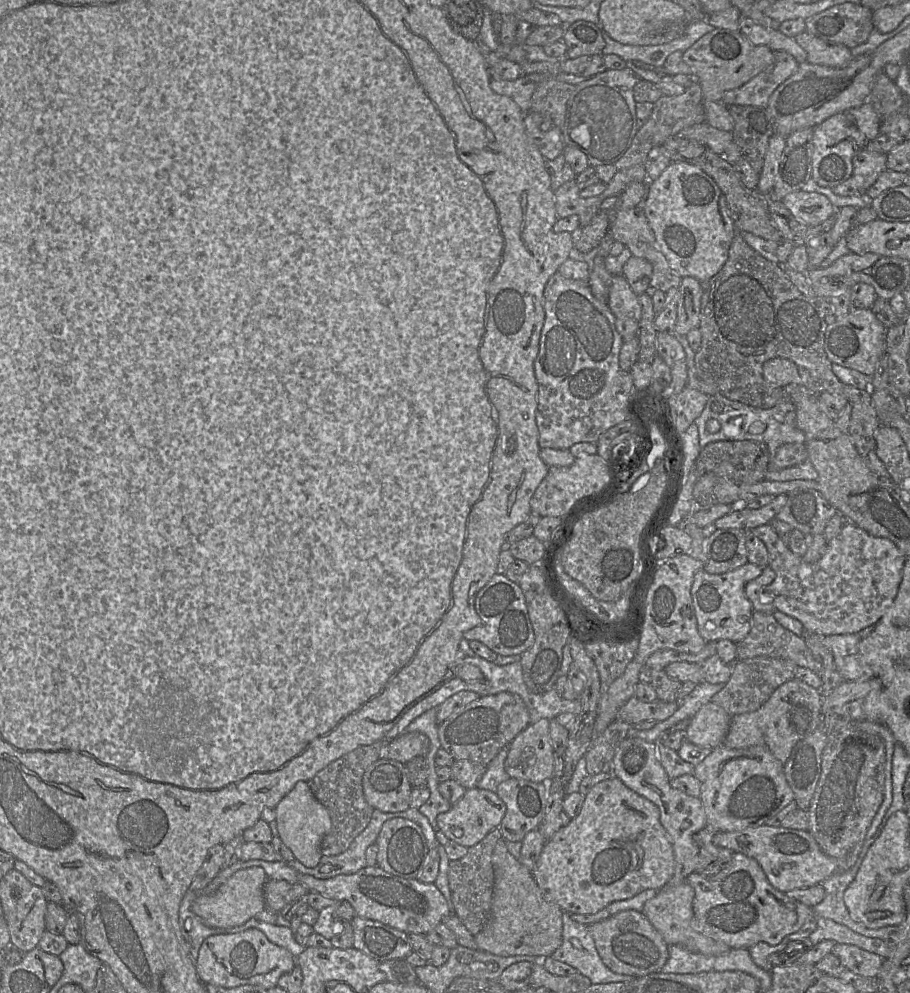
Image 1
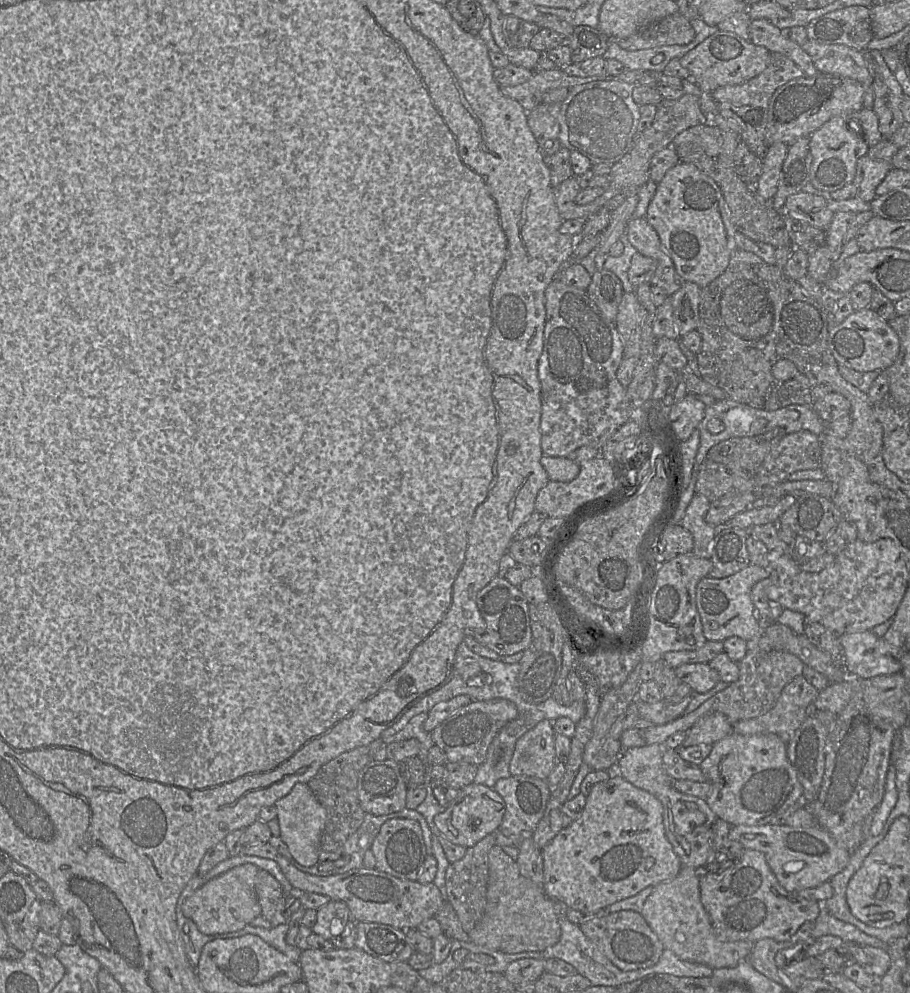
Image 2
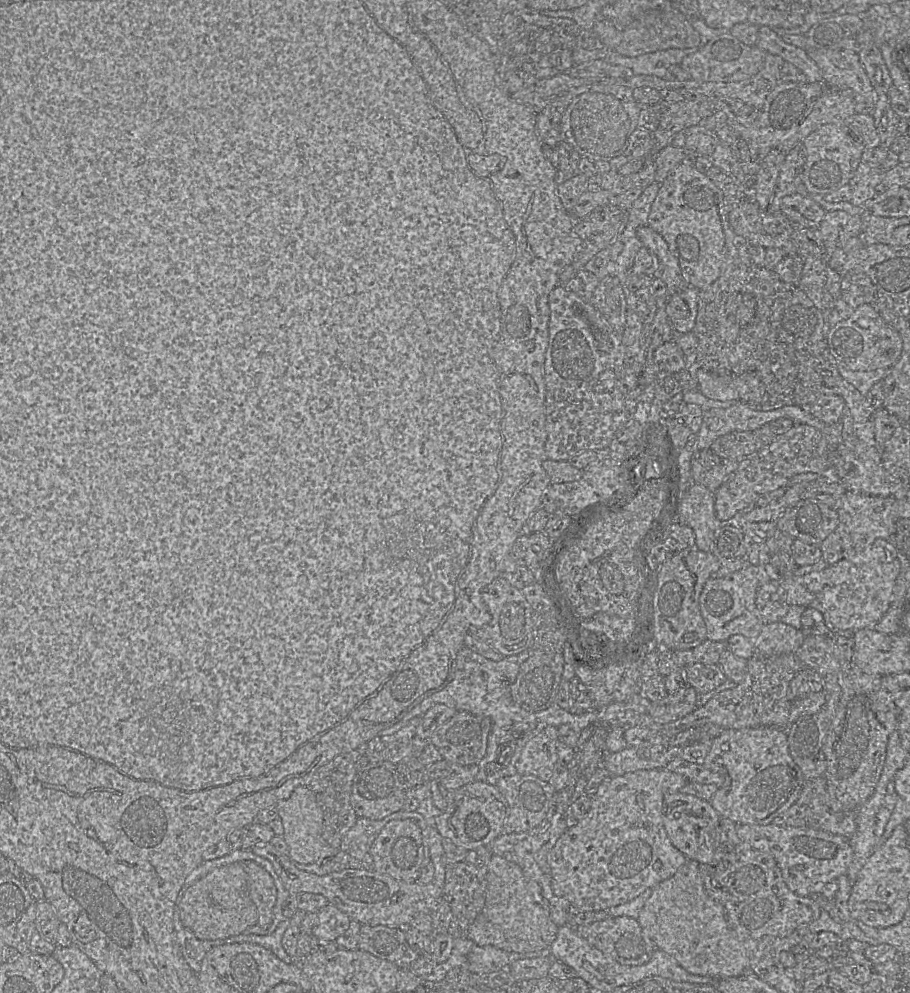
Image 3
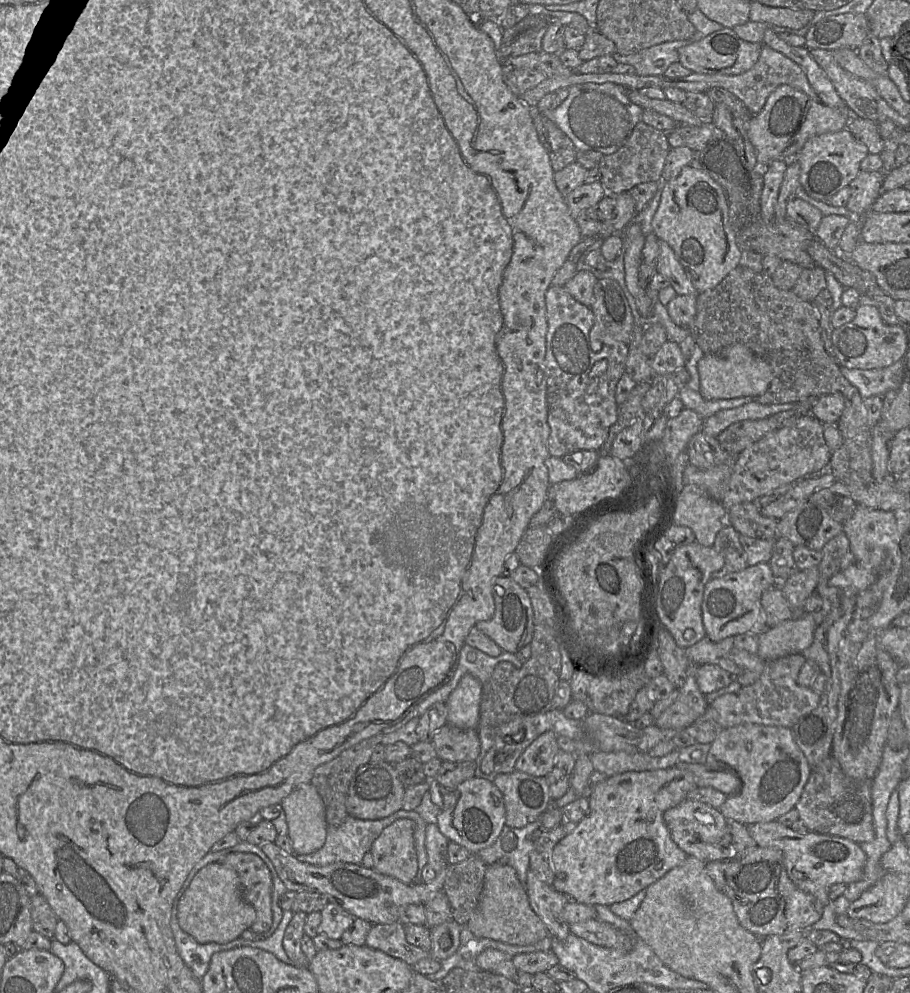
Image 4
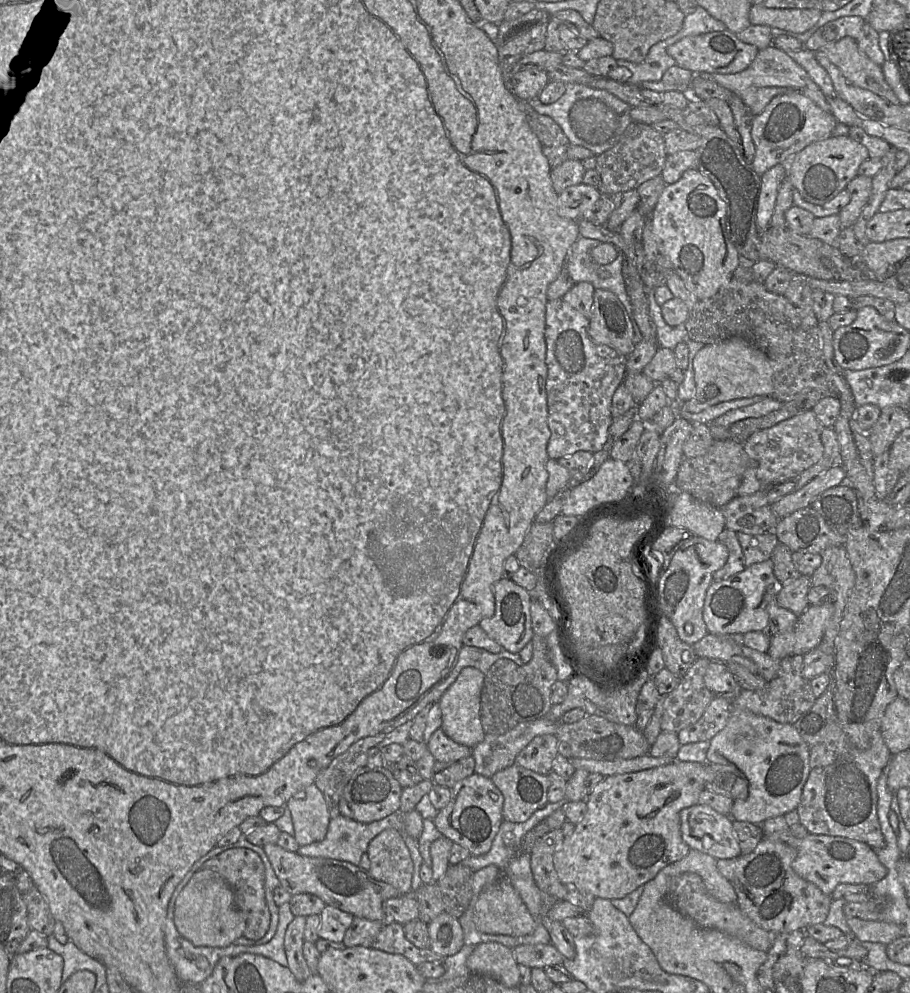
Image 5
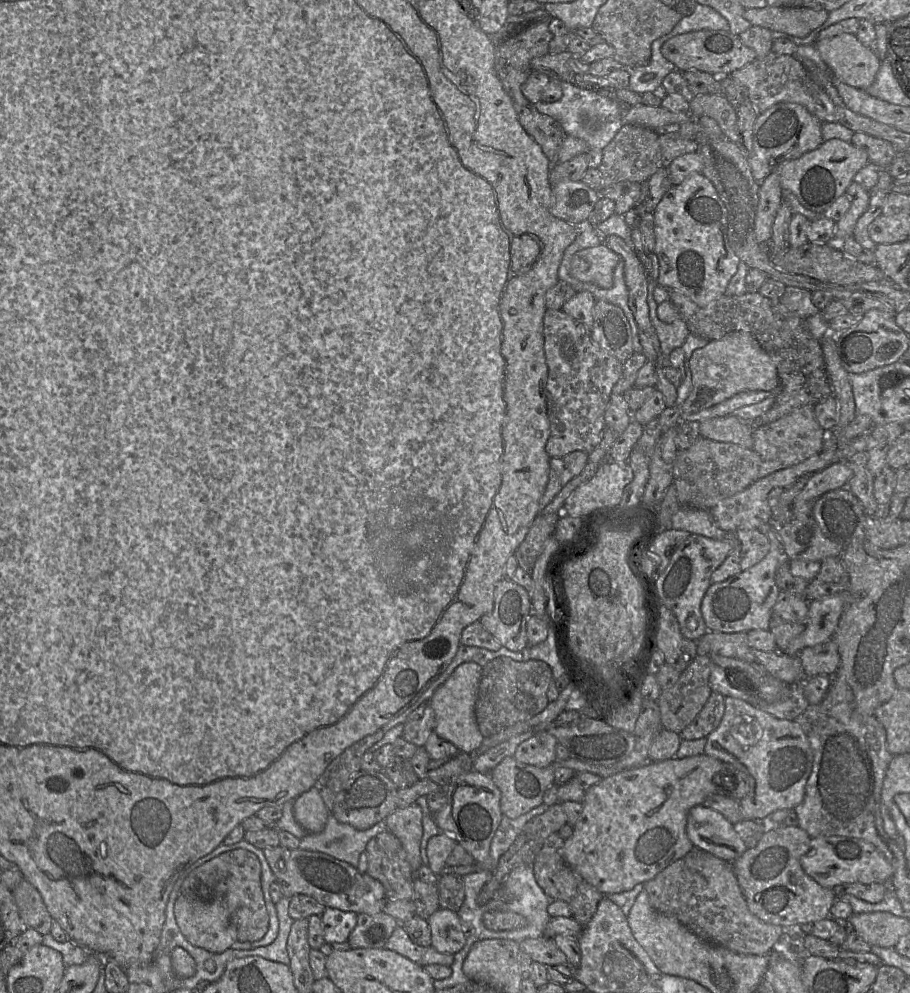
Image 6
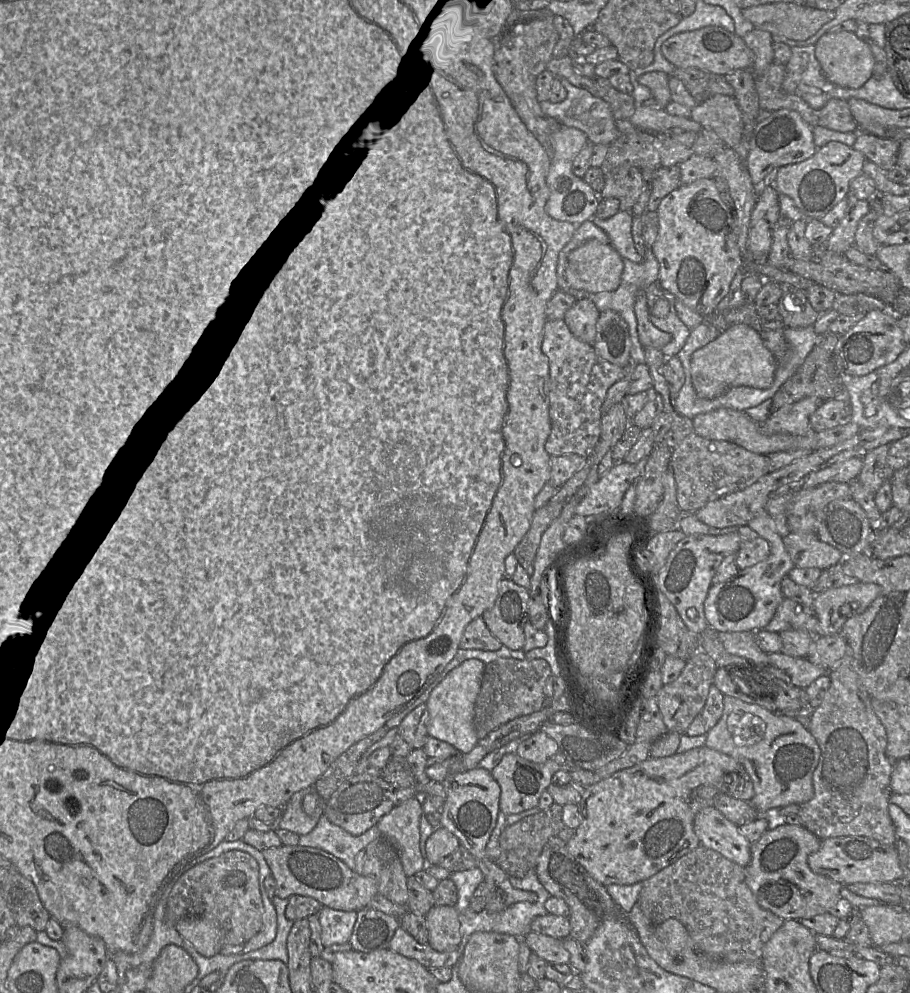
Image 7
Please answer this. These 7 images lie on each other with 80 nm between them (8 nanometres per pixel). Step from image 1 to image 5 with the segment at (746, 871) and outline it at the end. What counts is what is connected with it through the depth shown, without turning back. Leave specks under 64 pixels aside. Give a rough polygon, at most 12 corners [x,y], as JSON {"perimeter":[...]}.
{"perimeter":[[763,837],[717,860],[740,910],[766,931],[823,923],[831,896]]}

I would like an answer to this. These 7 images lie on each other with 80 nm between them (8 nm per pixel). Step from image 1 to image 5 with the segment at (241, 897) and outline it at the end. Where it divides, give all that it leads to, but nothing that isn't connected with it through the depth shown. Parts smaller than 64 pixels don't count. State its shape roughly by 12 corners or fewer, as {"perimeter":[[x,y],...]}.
{"perimeter":[[199,869],[174,923],[195,946],[226,947],[245,914],[217,872]]}

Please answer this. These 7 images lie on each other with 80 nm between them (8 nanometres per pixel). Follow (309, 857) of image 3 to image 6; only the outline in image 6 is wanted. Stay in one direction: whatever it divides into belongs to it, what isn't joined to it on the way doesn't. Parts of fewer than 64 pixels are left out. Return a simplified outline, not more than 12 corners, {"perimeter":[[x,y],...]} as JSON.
{"perimeter":[[313,786],[295,798],[293,814],[307,834],[325,828],[330,812]]}

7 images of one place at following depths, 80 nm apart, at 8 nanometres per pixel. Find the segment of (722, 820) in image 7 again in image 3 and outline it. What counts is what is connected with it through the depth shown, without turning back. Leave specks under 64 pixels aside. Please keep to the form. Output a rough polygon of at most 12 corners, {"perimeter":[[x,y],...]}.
{"perimeter":[[668,793],[663,825],[687,860],[712,864],[720,815],[705,800]]}

